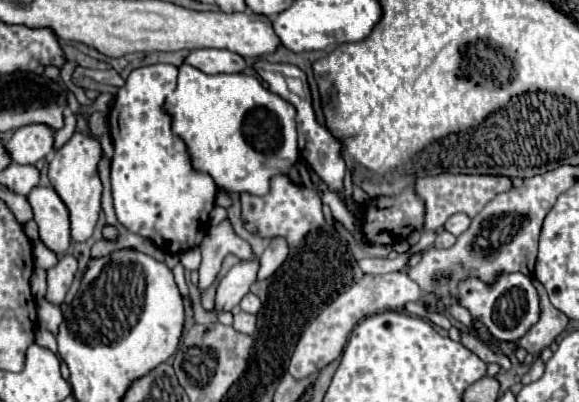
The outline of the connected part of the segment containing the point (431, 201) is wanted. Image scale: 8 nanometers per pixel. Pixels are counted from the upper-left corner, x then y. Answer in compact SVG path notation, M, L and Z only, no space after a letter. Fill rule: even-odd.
M438 174L416 180L416 192L426 202L426 226L424 230L440 230L444 222L458 212L474 218L496 194L512 188L512 180L504 176L468 176L468 174Z

